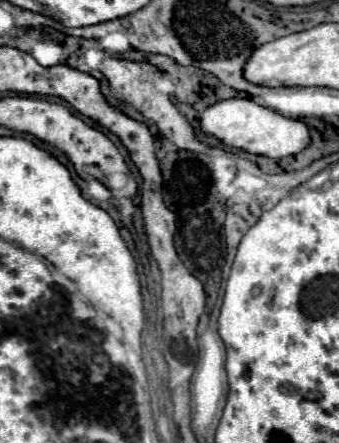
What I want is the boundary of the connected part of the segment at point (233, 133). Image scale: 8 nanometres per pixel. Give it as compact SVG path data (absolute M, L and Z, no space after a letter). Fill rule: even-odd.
M226 99L210 105L200 115L200 129L210 137L220 139L228 147L236 147L252 155L266 155L272 159L296 155L310 143L308 127L302 121L288 119L272 109L256 105L250 99Z

